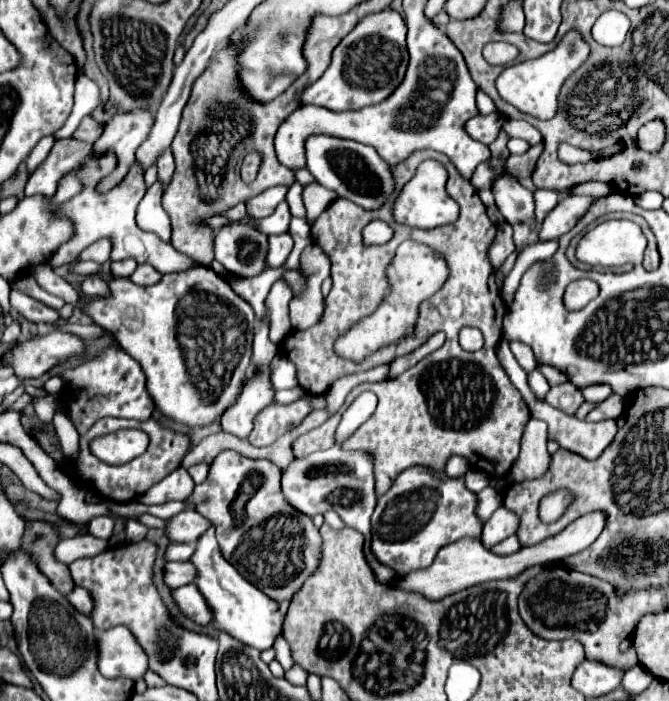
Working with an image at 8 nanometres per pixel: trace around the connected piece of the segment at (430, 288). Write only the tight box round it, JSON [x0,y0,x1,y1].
[338,240,448,362]

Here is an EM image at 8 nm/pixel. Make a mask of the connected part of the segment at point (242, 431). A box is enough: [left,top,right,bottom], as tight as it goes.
[220,366,274,438]

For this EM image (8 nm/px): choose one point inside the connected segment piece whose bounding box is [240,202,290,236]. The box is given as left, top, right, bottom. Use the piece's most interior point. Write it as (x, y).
(278, 223)

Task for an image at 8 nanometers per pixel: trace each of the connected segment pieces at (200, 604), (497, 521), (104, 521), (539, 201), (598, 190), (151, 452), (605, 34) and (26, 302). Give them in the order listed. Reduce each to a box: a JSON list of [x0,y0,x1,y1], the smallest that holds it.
[[174,584,212,624],[482,506,520,550],[88,516,113,540],[534,190,560,220],[570,181,608,196],[28,418,190,502],[592,10,630,47],[10,288,58,322]]

